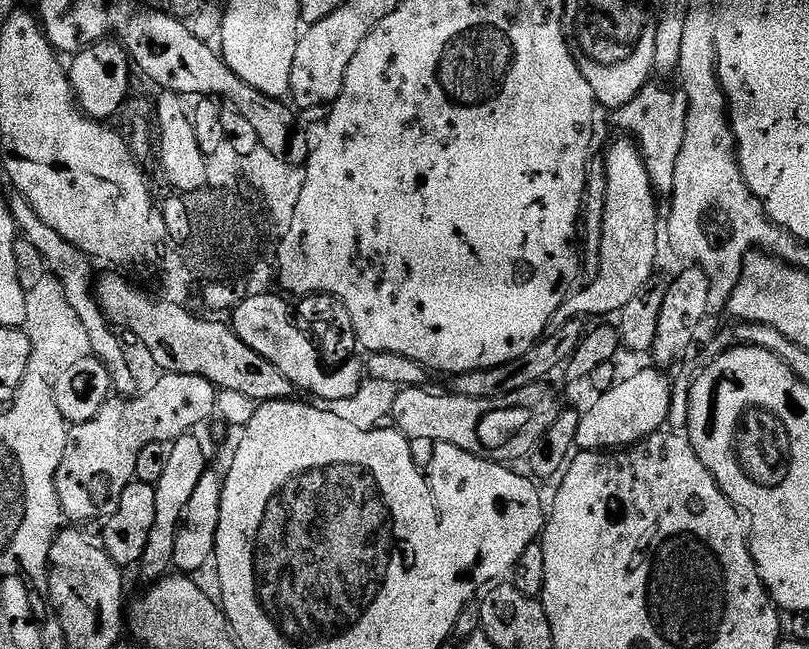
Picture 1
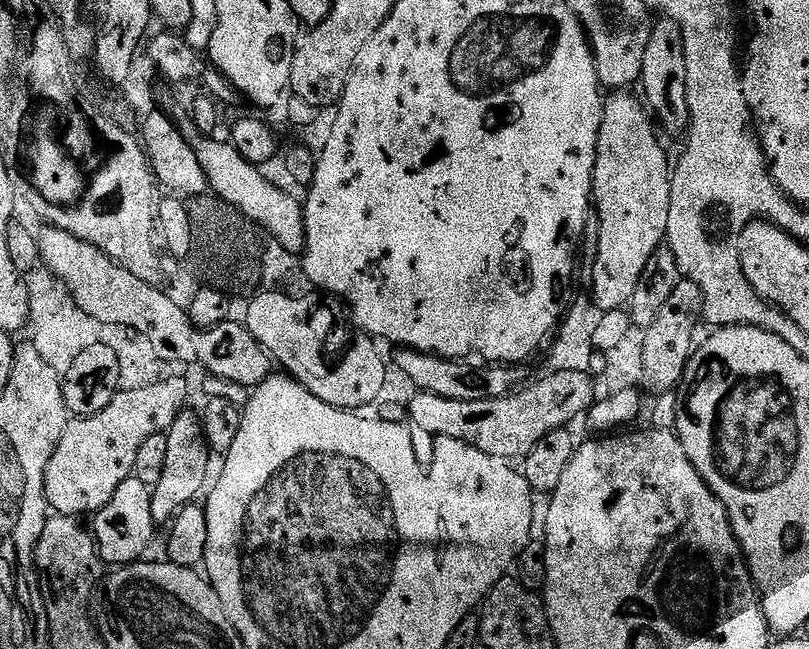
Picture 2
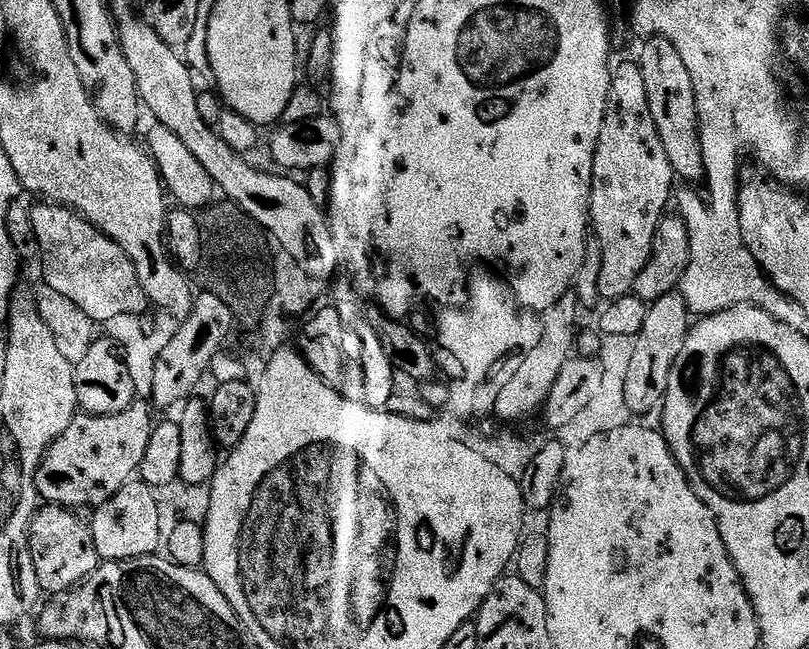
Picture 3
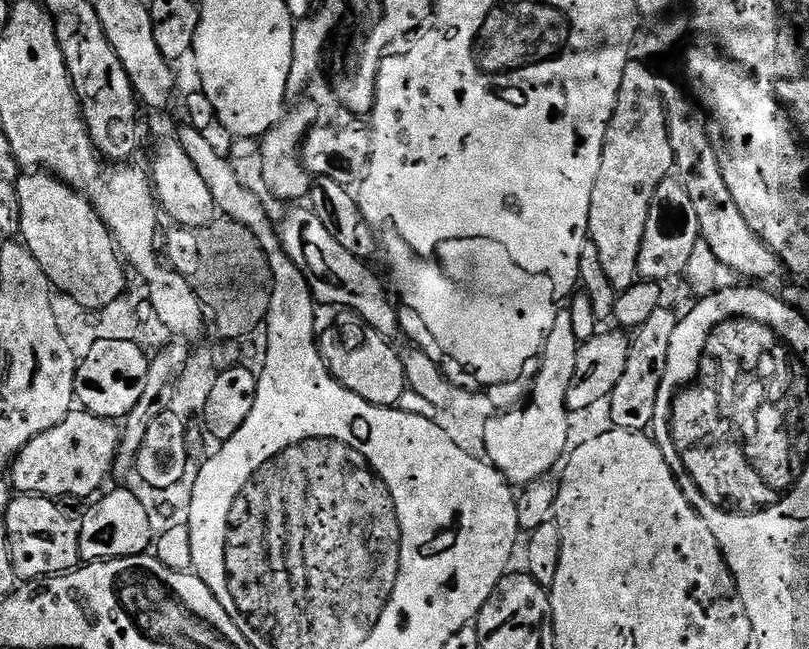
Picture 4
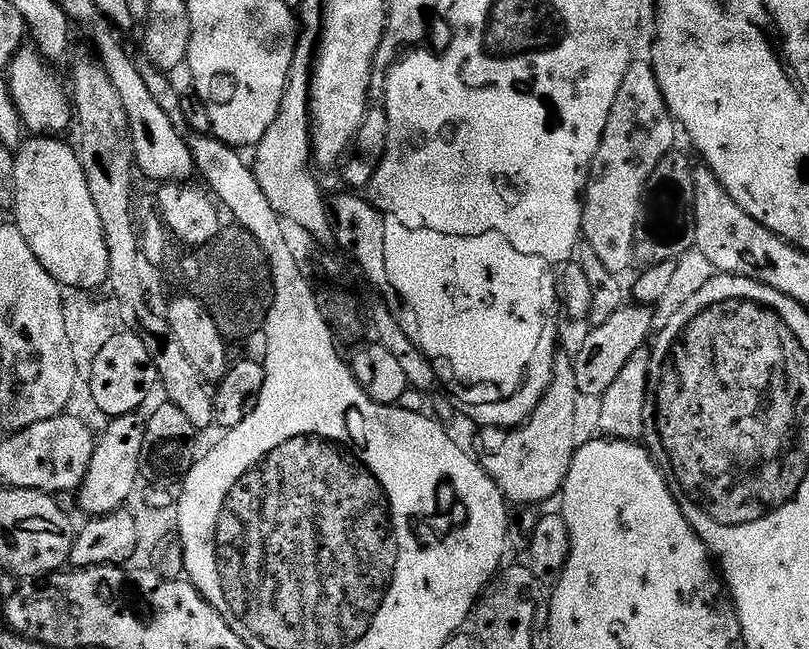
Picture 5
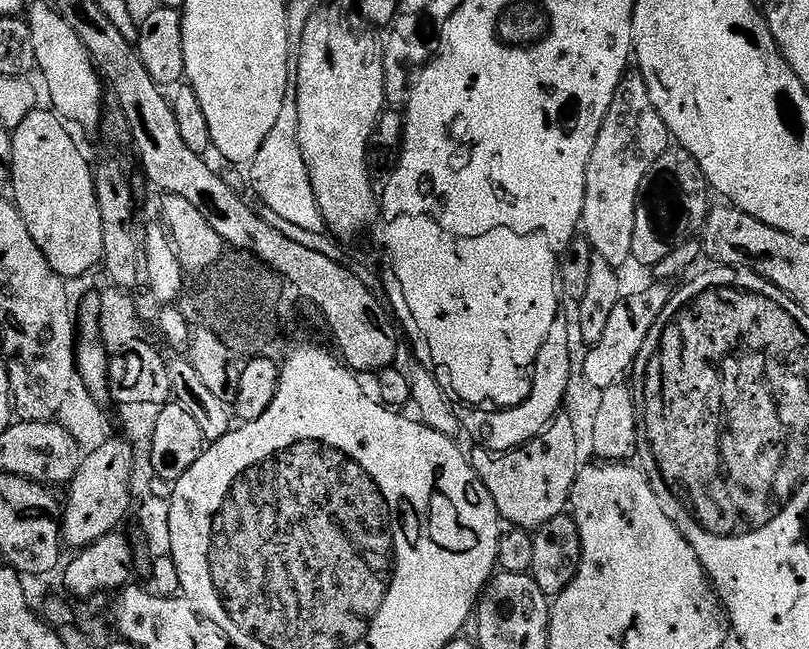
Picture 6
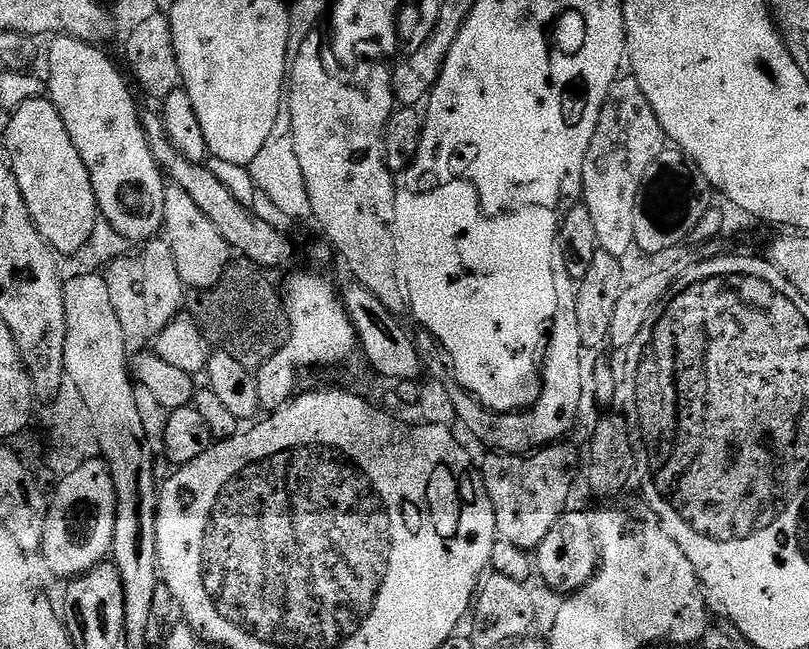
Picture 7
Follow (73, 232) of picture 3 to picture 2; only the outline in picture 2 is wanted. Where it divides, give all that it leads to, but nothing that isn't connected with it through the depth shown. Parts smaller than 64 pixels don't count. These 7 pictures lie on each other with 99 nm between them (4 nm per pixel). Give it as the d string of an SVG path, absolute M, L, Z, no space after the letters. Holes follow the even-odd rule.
M45 227L39 233L40 258L42 264L50 269L60 280L60 283L67 288L72 295L74 302L90 318L96 319L102 324L117 324L124 326L136 334L143 334L151 338L151 344L157 361L168 364L201 364L211 375L224 379L230 383L237 383L249 390L260 387L263 380L268 379L274 372L274 361L268 352L256 341L243 323L232 324L225 322L216 324L213 328L198 328L192 323L191 315L185 309L179 308L174 301L168 297L163 287L147 285L139 278L134 278L122 265L111 260L105 252L98 250L90 242L79 240L74 234L66 230Z

